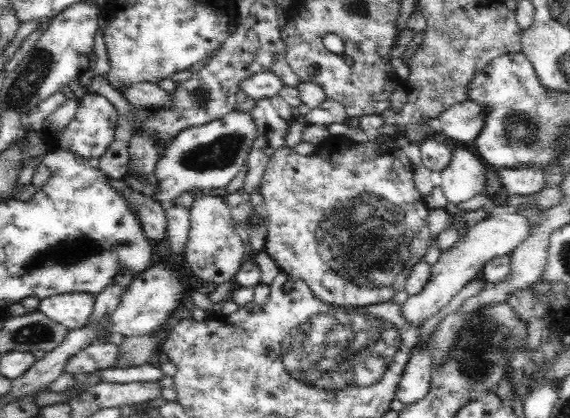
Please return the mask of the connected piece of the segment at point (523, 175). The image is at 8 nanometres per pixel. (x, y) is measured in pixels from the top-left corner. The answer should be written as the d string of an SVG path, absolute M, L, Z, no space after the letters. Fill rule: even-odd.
M533 165L521 166L519 169L495 170L506 190L515 194L530 196L544 188L543 171Z

